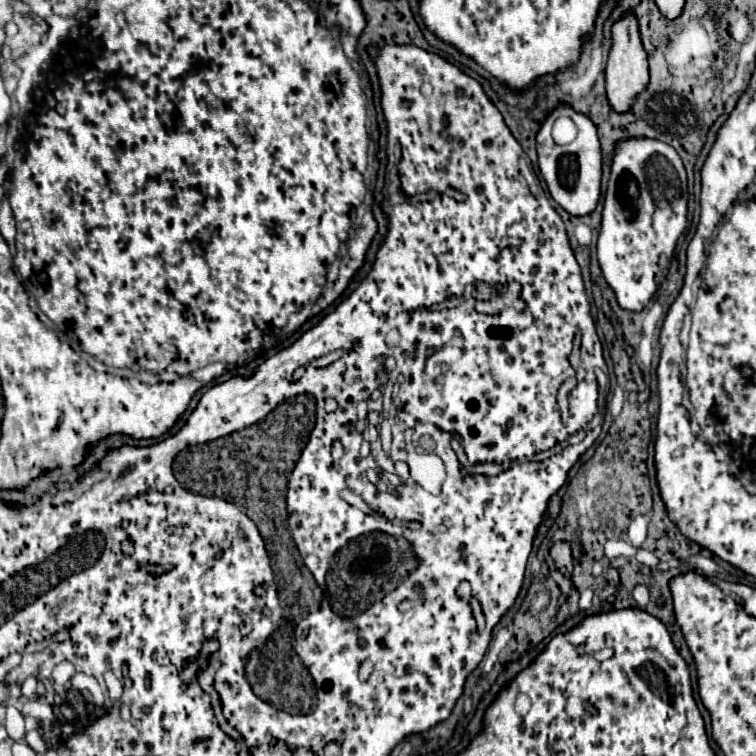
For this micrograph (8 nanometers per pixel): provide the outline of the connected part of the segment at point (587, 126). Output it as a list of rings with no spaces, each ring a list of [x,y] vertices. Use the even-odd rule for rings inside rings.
[[[559,104],[549,112],[549,116],[541,124],[535,140],[537,140],[539,170],[547,182],[551,198],[573,216],[591,214],[595,210],[595,206],[599,202],[599,194],[601,194],[601,148],[599,148],[597,130],[593,126],[593,122],[585,114],[575,112],[571,106]],[[557,116],[571,116],[579,128],[577,138],[567,146],[557,146],[551,138],[551,126]]]

